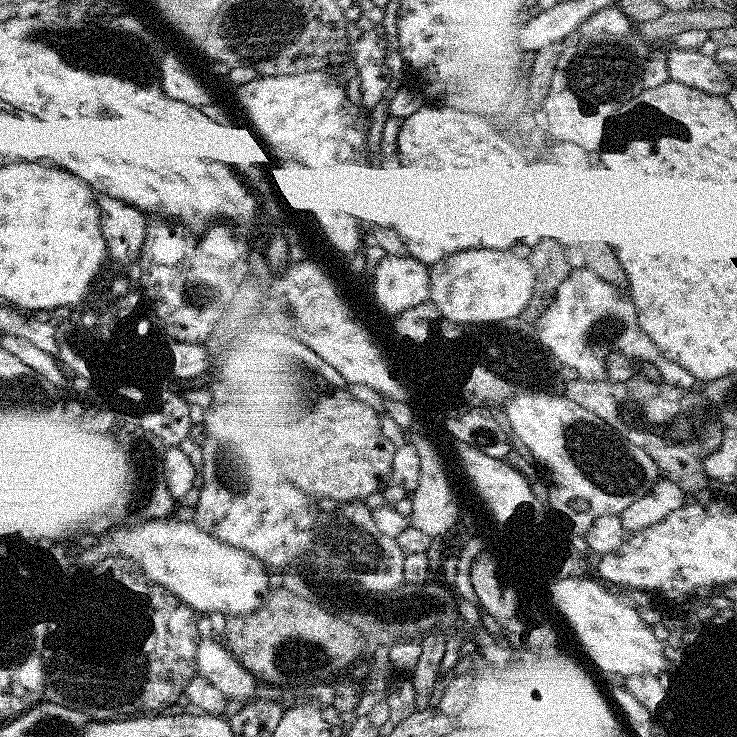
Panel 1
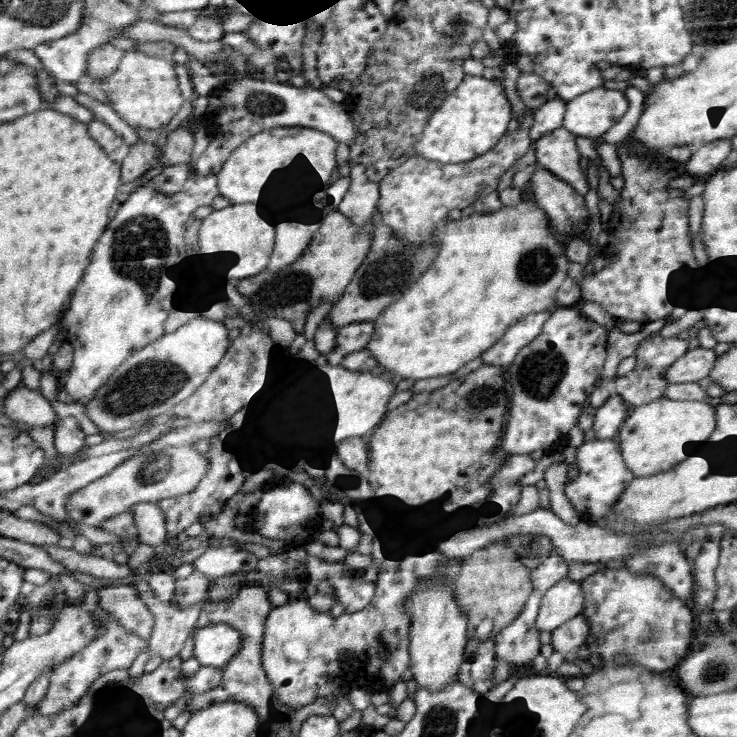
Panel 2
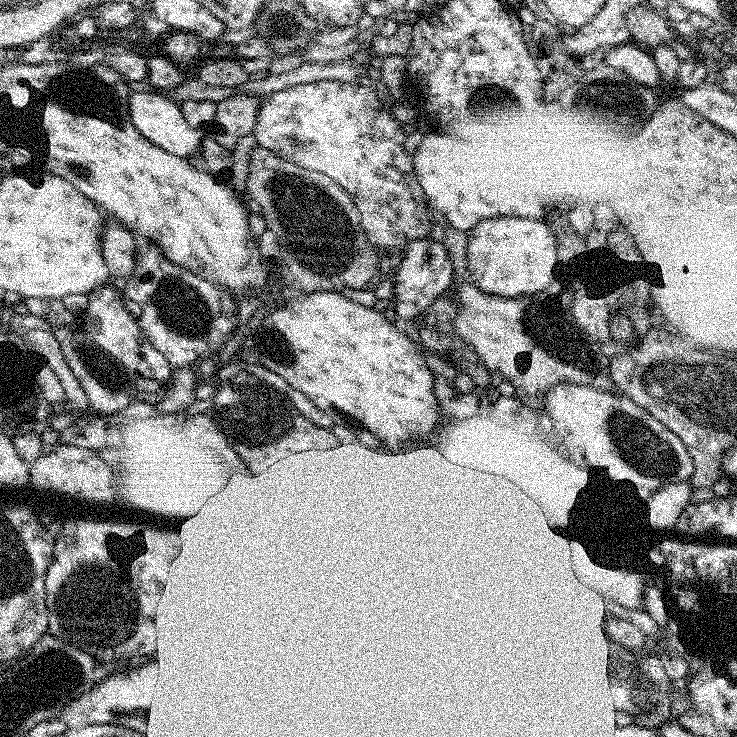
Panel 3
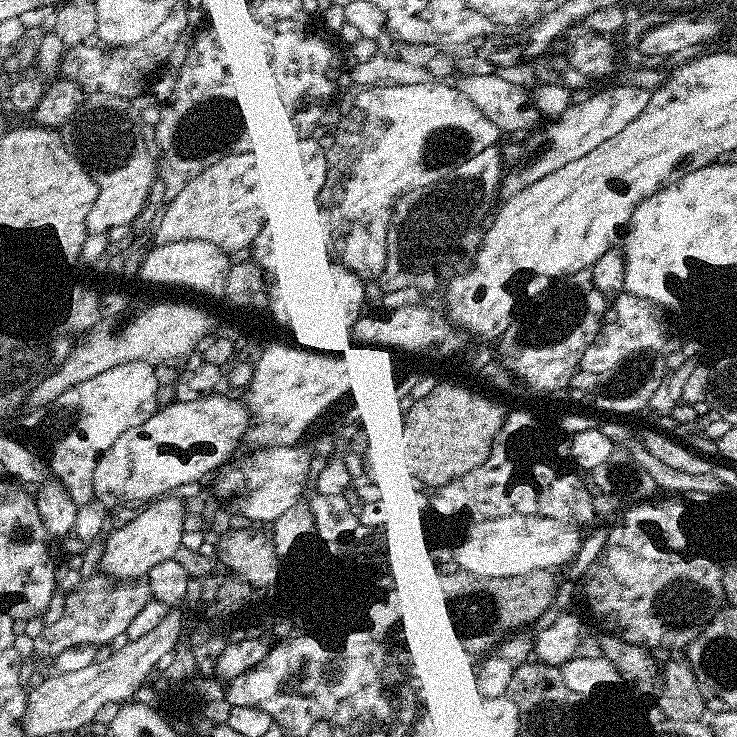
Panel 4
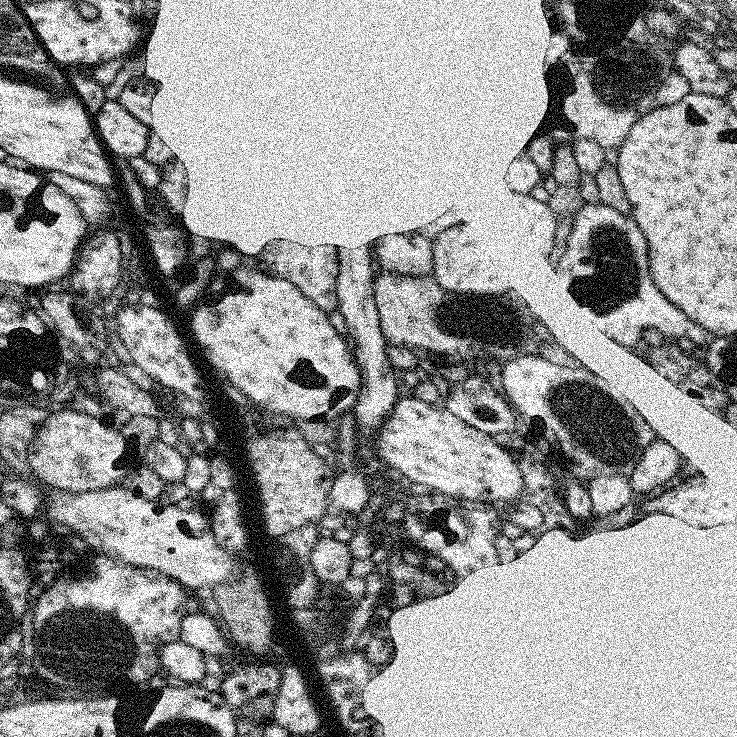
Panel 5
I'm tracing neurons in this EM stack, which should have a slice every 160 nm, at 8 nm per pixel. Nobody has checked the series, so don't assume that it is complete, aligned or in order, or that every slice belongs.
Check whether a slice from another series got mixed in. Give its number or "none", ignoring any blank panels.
none

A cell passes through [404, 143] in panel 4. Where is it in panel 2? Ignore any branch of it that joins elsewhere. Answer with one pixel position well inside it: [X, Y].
[473, 117]

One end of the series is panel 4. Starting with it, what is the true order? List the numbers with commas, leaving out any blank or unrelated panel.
4, 3, 1, 5, 2

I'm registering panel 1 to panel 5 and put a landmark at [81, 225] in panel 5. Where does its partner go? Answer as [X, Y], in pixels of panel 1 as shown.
[86, 237]

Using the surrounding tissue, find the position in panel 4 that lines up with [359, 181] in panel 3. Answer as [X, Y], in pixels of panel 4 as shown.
[389, 184]

